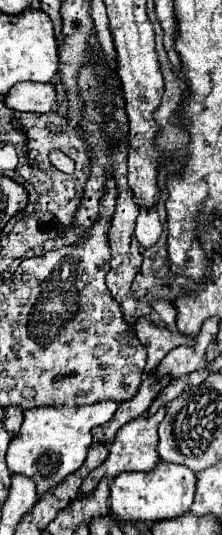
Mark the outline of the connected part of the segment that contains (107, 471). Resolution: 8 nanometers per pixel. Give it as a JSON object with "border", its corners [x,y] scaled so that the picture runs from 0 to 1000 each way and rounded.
{"border":[[[721,764],[721,768],[712,768],[703,776],[685,776],[685,779],[631,779],[631,783],[613,783],[613,787],[586,787],[577,794],[559,794],[559,798],[532,806],[523,821],[505,824],[505,832],[495,832],[495,850],[486,850],[486,858],[477,858],[441,877],[423,877],[423,880],[405,884],[405,892],[378,895],[378,907],[360,910],[360,921],[369,921],[369,925],[405,925],[405,921],[441,910],[450,895],[514,895],[514,892],[532,892],[550,880],[649,880],[649,884],[667,884],[667,880],[703,877],[703,869],[721,865],[703,832],[712,832],[712,794],[721,794],[730,783],[739,783],[739,764]]]}

